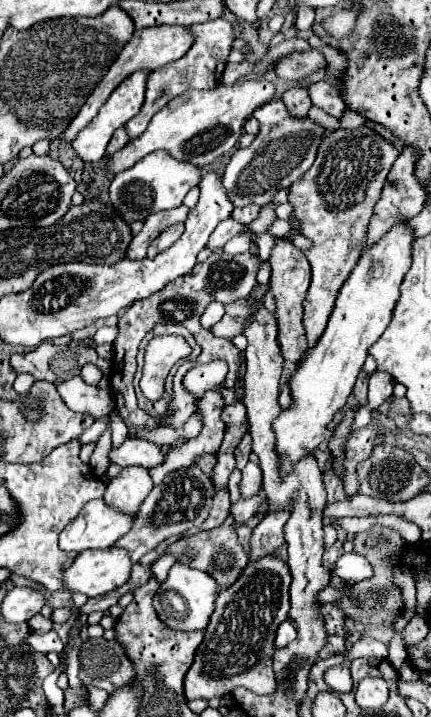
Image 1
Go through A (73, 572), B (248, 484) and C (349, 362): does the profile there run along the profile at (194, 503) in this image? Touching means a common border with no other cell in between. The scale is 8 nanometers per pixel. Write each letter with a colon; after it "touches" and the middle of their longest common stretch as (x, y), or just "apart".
A: touches (126, 551)
B: apart
C: apart

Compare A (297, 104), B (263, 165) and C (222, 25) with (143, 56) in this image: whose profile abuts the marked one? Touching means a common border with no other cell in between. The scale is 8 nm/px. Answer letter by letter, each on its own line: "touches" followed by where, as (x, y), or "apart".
A: apart
B: apart
C: touches (181, 55)

